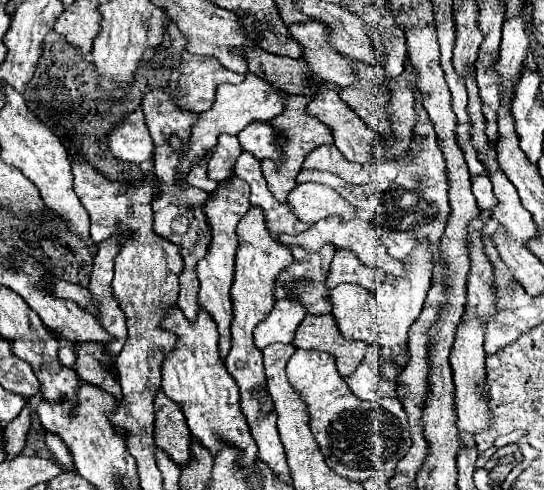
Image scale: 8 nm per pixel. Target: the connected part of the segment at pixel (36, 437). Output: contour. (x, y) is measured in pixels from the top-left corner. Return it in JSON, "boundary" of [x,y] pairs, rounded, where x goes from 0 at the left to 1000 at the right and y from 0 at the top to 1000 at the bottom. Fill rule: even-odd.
{"boundary":[[[59,843],[59,871],[55,871],[55,884],[51,884],[51,900],[48,900],[48,912],[44,912],[44,929],[51,933],[81,933],[81,937],[96,937],[99,941],[99,924],[85,912],[85,884],[74,867],[74,855],[66,851],[66,843]]]}

